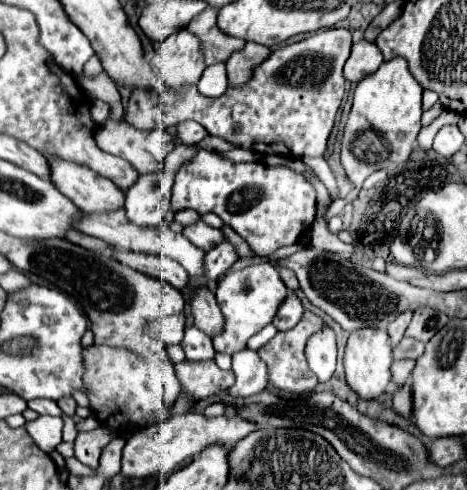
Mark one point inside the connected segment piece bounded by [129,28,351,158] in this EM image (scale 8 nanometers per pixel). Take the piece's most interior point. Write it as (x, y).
(288, 107)

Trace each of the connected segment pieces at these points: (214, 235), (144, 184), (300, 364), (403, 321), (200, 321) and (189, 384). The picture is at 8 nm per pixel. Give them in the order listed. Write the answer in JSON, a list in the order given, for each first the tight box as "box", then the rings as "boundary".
[{"box":[183,220,223,252],"boundary":[[[197,220],[189,226],[185,226],[183,236],[187,236],[187,240],[191,240],[191,244],[195,244],[197,248],[203,248],[205,252],[223,242],[223,232],[205,224],[203,220]]]},{"box":[125,144,197,228],"boundary":[[[177,144],[175,150],[167,156],[161,172],[143,174],[143,176],[137,178],[137,182],[125,194],[125,214],[127,214],[131,224],[135,224],[135,226],[149,226],[149,228],[159,228],[159,226],[165,224],[165,216],[167,216],[167,210],[169,210],[169,196],[171,196],[173,178],[175,178],[177,170],[181,168],[181,164],[189,162],[195,154],[197,154],[195,146]]]},{"box":[259,310,325,396],"boundary":[[[305,310],[303,318],[297,322],[295,328],[285,330],[285,332],[277,332],[265,346],[259,348],[259,358],[269,368],[269,384],[267,384],[269,388],[273,388],[279,394],[297,394],[297,396],[307,396],[307,394],[311,394],[315,390],[317,378],[313,376],[313,372],[307,366],[305,348],[307,348],[309,338],[315,332],[321,332],[323,326],[325,326],[325,322],[317,314]]]},{"box":[387,310,411,348],"boundary":[[[411,310],[403,312],[397,320],[393,320],[389,326],[387,326],[387,332],[389,332],[389,342],[391,342],[391,348],[397,348],[397,344],[401,342],[407,326],[411,322]]]},{"box":[189,286,223,334],"boundary":[[[209,286],[189,288],[189,306],[197,328],[201,328],[205,334],[219,332],[219,328],[223,326],[223,316],[215,302],[215,294]]]},{"box":[175,360,235,398],"boundary":[[[213,360],[207,362],[179,362],[175,374],[181,390],[189,398],[209,398],[209,392],[221,392],[235,382],[233,370],[221,370]]]}]

